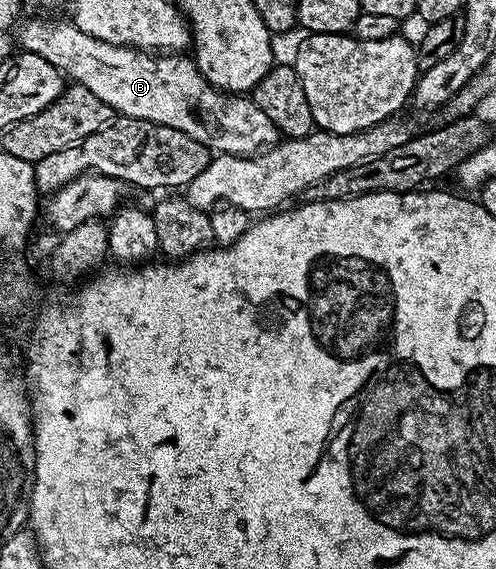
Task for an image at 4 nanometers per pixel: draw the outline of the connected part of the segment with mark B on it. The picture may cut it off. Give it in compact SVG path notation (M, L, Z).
M27 19L18 27L19 46L38 57L46 57L46 61L57 67L61 75L75 86L90 89L90 93L106 101L113 112L170 125L170 129L178 129L194 137L194 141L221 155L251 157L281 142L282 136L274 121L258 109L251 97L225 93L212 87L200 75L195 59L187 54L155 55L134 47L98 41L90 37L90 33L82 33L82 29L70 21L47 23L44 19Z

